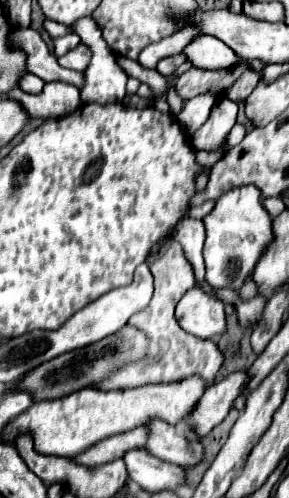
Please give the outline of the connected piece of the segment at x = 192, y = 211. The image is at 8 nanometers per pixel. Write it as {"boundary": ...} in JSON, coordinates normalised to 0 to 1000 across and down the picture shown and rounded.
{"boundary":[[[706,406],[699,414],[664,414],[664,418],[644,422],[637,434],[644,438],[685,438],[692,442],[692,438],[706,438],[734,422],[734,414],[740,414],[740,406]]]}

